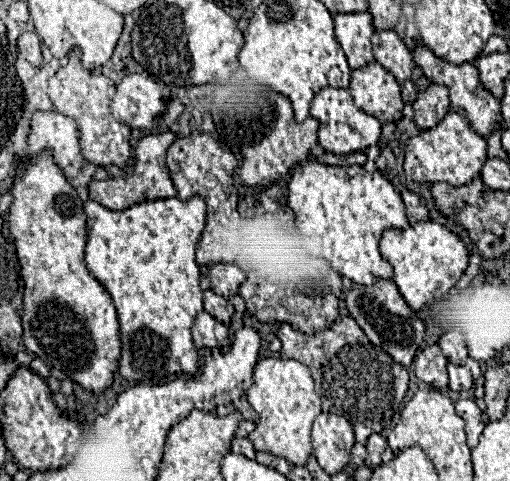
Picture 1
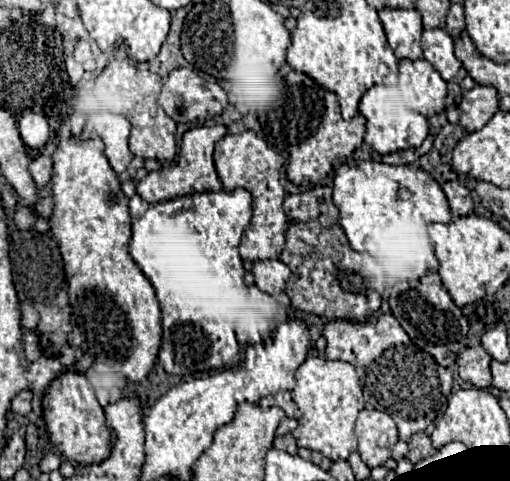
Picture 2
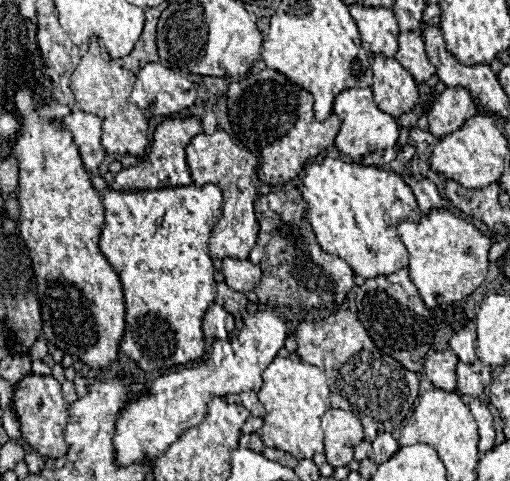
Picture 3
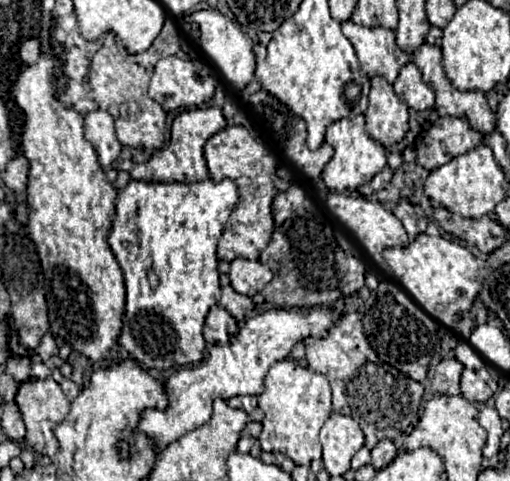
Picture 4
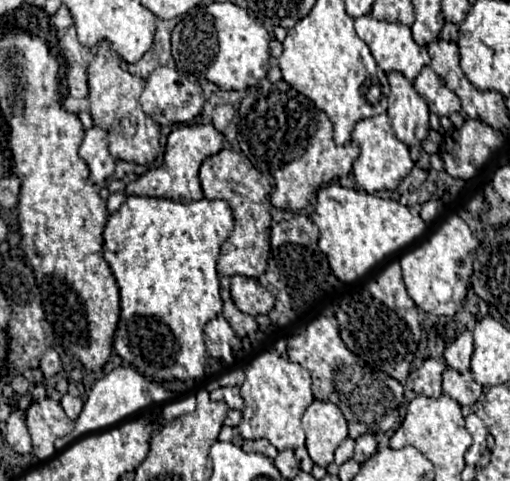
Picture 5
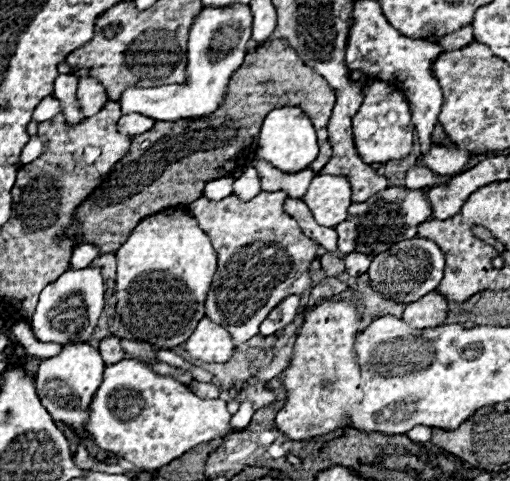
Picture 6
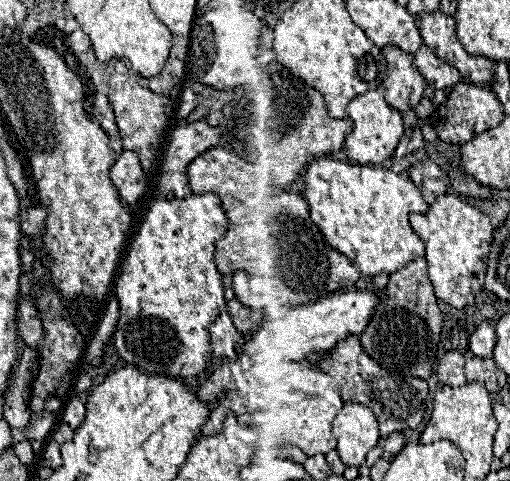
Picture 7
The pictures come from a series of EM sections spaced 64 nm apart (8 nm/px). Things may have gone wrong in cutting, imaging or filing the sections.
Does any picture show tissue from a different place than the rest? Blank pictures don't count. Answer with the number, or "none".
6

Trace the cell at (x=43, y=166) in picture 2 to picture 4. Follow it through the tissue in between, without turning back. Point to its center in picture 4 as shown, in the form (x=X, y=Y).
(x=15, y=176)

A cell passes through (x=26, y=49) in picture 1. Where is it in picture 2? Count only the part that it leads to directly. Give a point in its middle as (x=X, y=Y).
(x=83, y=54)

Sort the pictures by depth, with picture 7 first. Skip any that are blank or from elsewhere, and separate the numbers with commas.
7, 5, 4, 3, 2, 1

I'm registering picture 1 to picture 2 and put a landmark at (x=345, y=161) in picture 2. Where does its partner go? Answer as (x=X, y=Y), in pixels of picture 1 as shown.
(x=299, y=162)

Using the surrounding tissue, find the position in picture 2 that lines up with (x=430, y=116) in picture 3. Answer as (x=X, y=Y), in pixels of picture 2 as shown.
(x=458, y=112)

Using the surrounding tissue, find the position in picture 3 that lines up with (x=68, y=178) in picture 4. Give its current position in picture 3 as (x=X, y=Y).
(x=55, y=184)

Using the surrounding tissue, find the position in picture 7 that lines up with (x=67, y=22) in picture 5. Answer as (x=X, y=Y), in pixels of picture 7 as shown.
(x=83, y=44)

